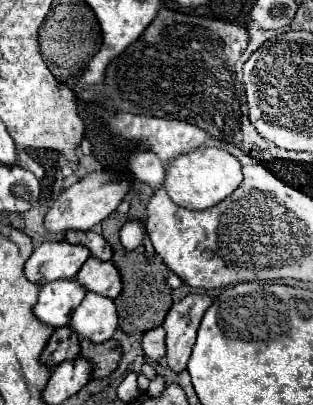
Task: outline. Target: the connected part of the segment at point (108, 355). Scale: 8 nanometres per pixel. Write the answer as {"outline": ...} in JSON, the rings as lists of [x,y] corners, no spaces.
{"outline":[[[88,339],[80,341],[82,353],[86,359],[90,359],[94,371],[92,377],[108,377],[116,371],[120,359],[122,359],[122,345],[116,339],[110,339],[108,343],[88,343]]]}

